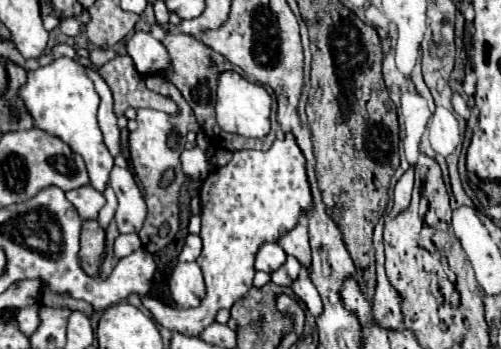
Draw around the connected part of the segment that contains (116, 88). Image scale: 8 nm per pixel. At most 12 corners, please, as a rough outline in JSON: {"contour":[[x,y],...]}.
{"contour":[[127,54],[101,66],[117,116],[127,108],[179,112],[171,98],[145,88]]}

